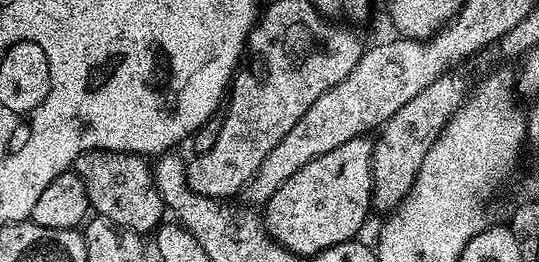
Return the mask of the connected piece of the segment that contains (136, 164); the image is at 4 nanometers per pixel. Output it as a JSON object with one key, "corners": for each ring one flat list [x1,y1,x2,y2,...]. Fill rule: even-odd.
{"corners":[[91,150,78,156,74,172,86,184,88,205,99,217,124,230,148,236,166,218,166,207,152,179,153,167,139,154,120,154,117,150]]}

